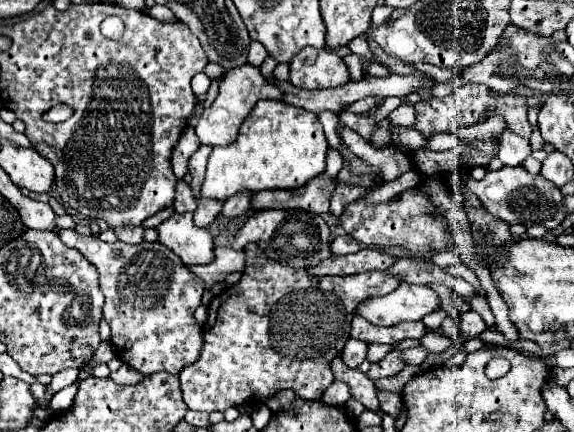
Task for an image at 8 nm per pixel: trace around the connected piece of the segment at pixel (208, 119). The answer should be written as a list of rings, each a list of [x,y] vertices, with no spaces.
[[[249,63],[227,71],[221,85],[219,85],[217,99],[211,103],[211,107],[201,111],[201,119],[195,127],[195,133],[201,141],[201,145],[227,147],[229,143],[233,143],[237,139],[241,123],[245,121],[245,117],[249,115],[249,111],[255,107],[255,103],[259,99],[283,99],[283,95],[285,93],[279,85],[273,85],[271,81],[265,81],[265,77],[259,73],[259,69],[249,65]]]

